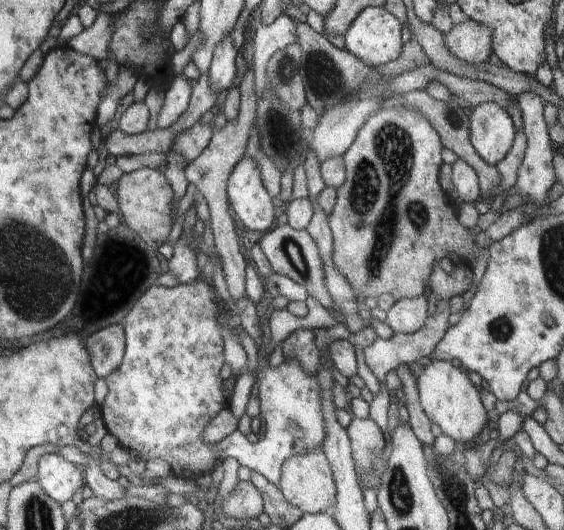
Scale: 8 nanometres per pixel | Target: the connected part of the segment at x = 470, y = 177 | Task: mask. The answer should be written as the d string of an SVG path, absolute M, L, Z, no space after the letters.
M458 158L452 166L452 183L454 184L455 198L448 194L455 206L461 203L475 203L478 200L480 186L478 176L473 167L470 167L464 159Z

